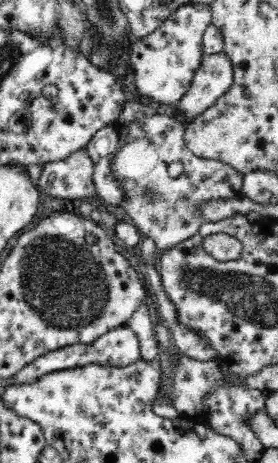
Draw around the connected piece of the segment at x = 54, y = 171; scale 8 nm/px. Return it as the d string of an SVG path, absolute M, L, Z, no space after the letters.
M87 150L74 153L66 159L48 163L38 189L46 195L62 197L64 202L77 198L90 200L96 197L93 183L93 161Z

